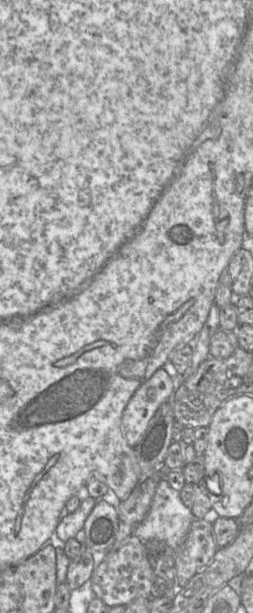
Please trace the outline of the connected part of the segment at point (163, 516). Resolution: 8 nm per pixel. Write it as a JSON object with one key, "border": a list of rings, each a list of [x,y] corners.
{"border":[[[163,478],[157,486],[148,514],[133,535],[142,541],[162,540],[176,551],[194,519],[191,509],[183,504],[180,491],[174,490]]]}

